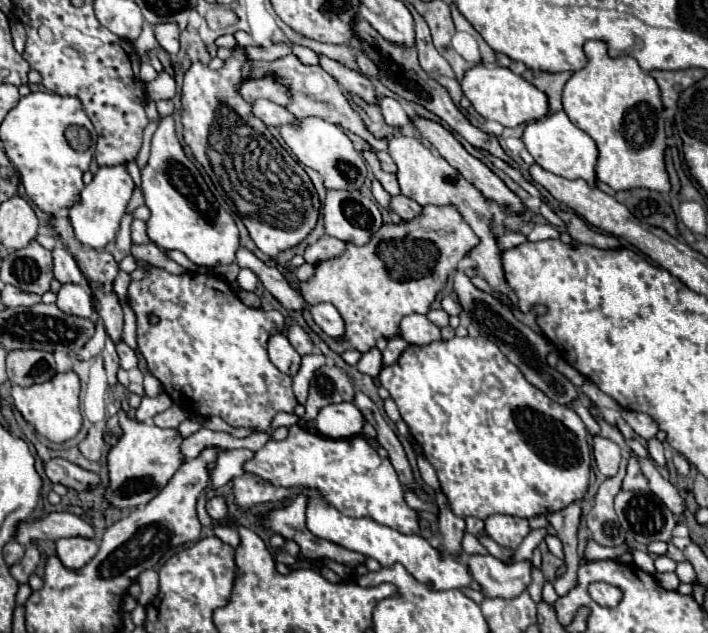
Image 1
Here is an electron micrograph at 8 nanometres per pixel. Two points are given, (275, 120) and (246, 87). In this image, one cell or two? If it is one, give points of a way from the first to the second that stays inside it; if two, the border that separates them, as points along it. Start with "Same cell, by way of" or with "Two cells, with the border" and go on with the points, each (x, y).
Two cells, with the border (252, 104), (254, 104), (258, 99), (267, 99), (271, 102), (277, 103), (278, 105), (287, 106)

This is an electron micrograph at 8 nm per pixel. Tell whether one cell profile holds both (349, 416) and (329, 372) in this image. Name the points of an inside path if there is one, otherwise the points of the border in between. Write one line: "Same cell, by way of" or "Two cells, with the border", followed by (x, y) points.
Two cells, with the border (314, 420), (318, 416), (318, 413), (322, 410), (322, 407), (326, 407), (326, 405), (331, 405), (332, 403), (339, 403), (340, 401), (353, 402)

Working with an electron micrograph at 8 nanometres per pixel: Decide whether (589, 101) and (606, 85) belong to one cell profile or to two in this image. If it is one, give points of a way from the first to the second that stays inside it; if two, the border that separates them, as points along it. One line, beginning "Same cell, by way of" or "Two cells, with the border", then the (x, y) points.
Same cell, by way of (598, 90)

